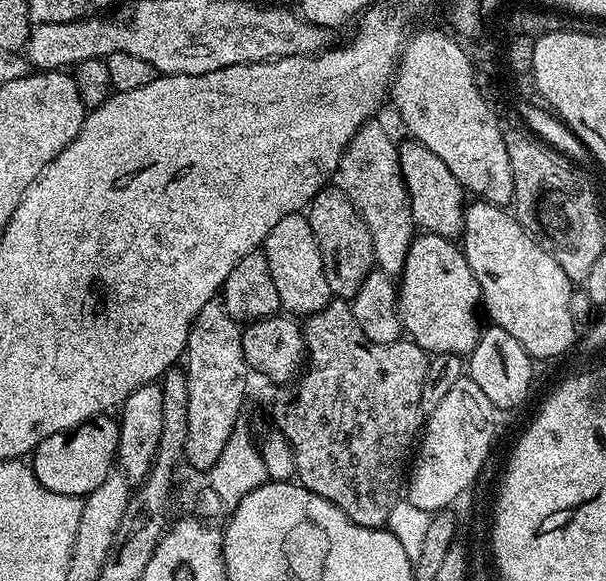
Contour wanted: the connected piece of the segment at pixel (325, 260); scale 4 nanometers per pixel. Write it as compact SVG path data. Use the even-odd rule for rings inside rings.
M337 184L323 186L321 192L310 201L308 217L312 236L316 236L316 244L320 248L324 276L328 280L331 295L338 300L353 300L364 280L376 266L368 224Z

